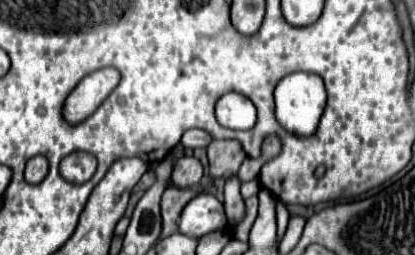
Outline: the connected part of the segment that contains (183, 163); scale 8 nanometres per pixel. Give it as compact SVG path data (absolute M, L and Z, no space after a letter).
M180 156L172 164L172 180L176 186L192 186L202 178L202 164L194 156Z

